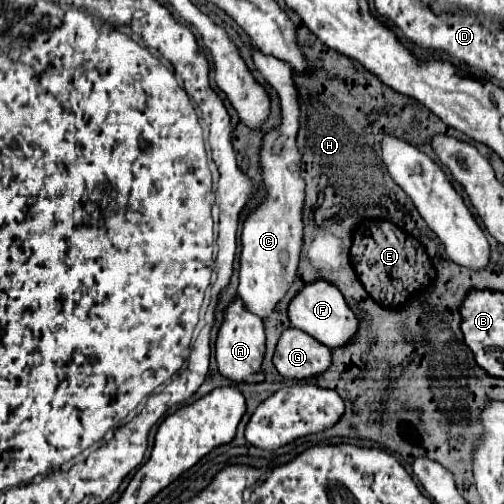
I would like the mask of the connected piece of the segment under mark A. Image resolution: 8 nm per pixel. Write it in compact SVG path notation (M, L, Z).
M237 298L225 312L225 322L219 330L217 344L215 344L215 358L221 376L233 380L233 382L245 382L245 384L257 384L265 380L265 374L261 370L265 354L265 332L263 332L263 320L255 314L247 312L243 302Z

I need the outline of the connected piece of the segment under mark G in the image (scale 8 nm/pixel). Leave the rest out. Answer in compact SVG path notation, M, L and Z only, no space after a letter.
M289 328L281 334L273 364L281 376L305 380L323 374L331 366L331 350L303 330Z

